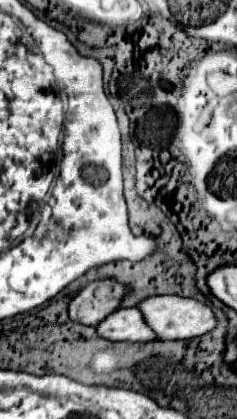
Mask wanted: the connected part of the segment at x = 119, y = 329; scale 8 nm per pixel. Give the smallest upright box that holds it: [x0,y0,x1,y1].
[97,309,159,343]

